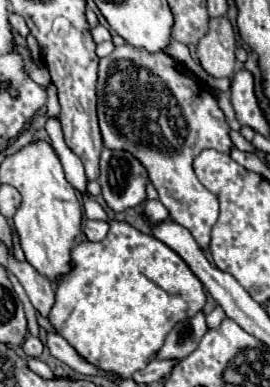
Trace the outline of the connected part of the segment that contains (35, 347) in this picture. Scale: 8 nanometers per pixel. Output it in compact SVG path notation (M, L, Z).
M29 335L29 337L25 339L25 343L23 343L23 351L25 351L29 357L39 357L41 351L43 351L43 343L41 343L37 337Z

